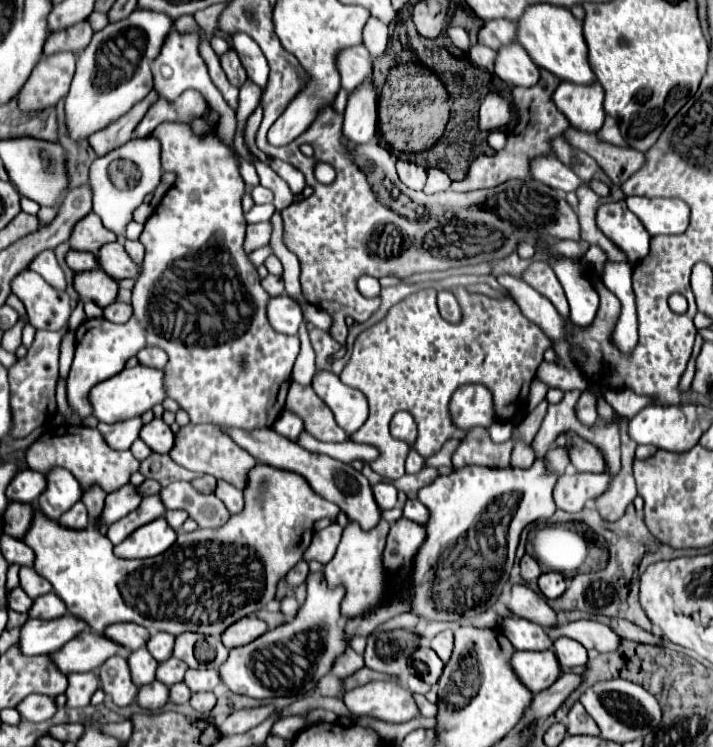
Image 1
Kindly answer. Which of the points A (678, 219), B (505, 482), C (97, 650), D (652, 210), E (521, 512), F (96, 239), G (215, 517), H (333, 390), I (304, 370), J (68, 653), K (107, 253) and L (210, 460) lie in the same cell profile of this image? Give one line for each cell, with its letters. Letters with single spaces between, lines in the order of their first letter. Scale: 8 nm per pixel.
A D
B E
C J
F
G
H
I
K
L

